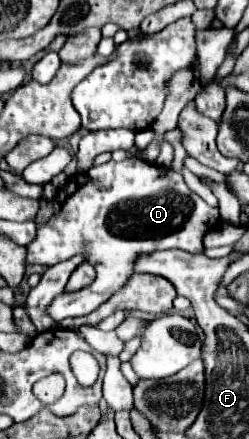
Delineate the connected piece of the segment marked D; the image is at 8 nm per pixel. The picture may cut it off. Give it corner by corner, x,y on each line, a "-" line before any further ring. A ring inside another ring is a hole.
139,157
91,167
83,185
79,183
79,173
69,177
57,191
53,205
57,209
53,209
51,219
37,225
35,241
27,245
27,263
55,265
73,255
83,255
97,269
93,285
75,293
63,293
47,307
47,315
55,323
95,311
133,275
133,261
139,253
175,247
201,253
203,235
219,223
219,209
189,191
179,173
149,165

